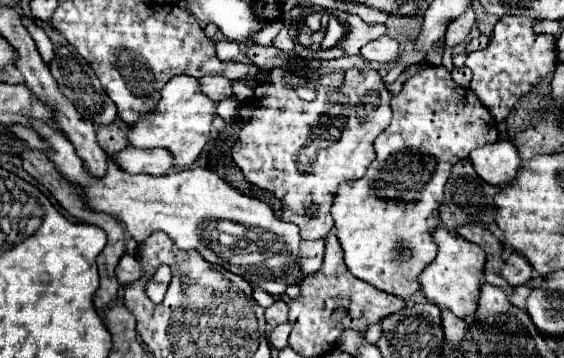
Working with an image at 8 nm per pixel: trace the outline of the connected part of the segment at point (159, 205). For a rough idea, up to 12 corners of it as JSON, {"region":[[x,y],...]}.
{"region":[[40,121],[48,157],[136,241],[180,249],[270,295],[302,281],[298,227],[214,171],[92,179]]}

